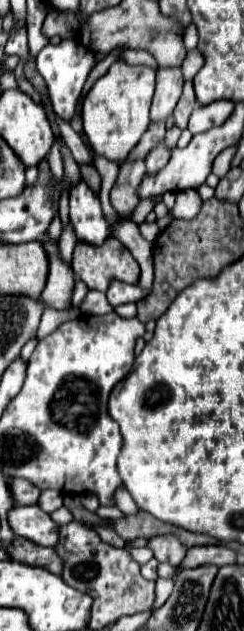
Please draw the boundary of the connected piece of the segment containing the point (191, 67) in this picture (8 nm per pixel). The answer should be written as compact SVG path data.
M200 49L188 51L184 63L182 63L182 75L184 79L194 79L194 75L202 69L204 65L204 55L200 55Z

